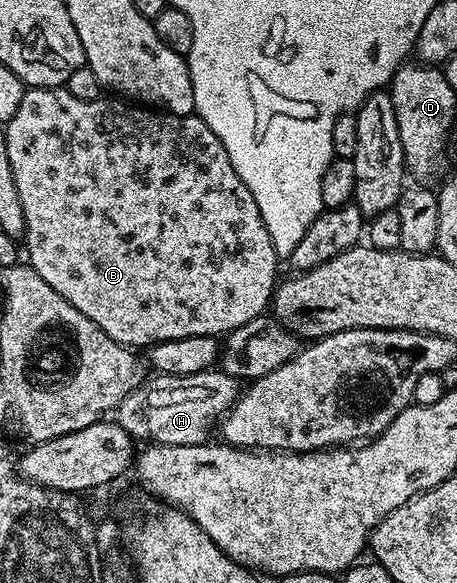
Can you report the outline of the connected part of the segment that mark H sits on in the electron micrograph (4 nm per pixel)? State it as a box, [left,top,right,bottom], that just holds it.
[114,368,238,446]

